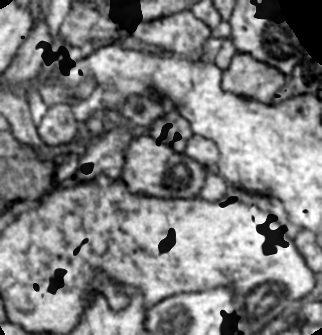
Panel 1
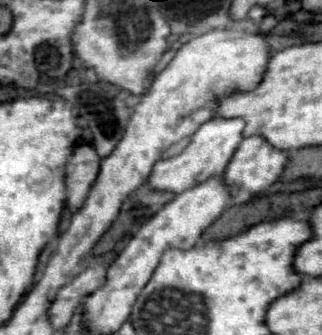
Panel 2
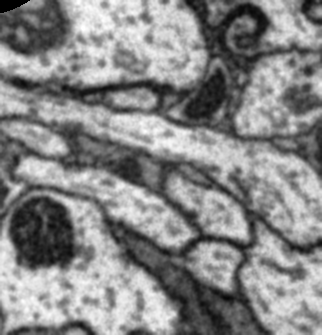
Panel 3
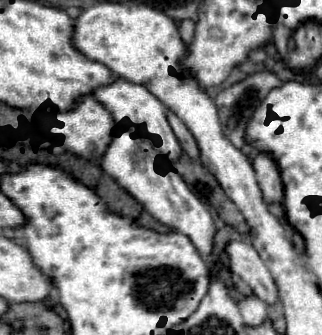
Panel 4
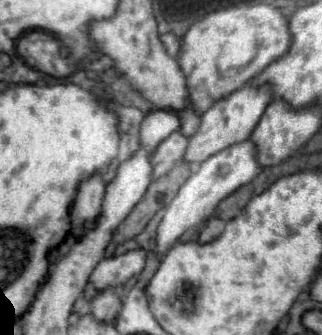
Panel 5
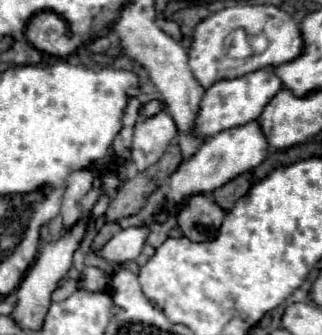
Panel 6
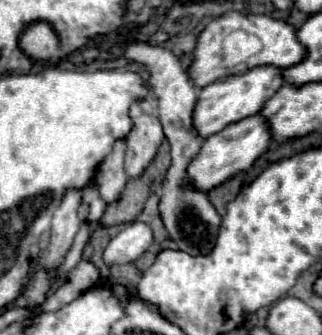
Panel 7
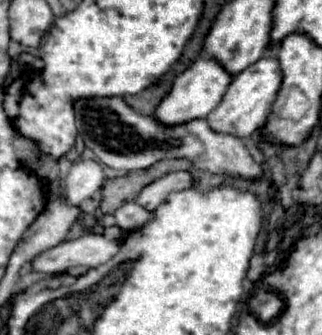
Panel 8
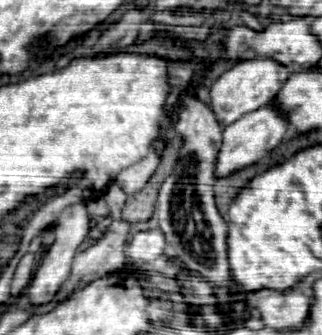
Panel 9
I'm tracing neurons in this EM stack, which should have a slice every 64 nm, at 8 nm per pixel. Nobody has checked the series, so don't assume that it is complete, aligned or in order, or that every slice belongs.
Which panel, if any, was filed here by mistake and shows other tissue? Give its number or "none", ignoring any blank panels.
1

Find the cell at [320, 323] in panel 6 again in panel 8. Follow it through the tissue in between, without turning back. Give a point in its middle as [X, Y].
[29, 17]

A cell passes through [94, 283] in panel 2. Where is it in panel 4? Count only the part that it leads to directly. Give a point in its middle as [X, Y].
[245, 260]

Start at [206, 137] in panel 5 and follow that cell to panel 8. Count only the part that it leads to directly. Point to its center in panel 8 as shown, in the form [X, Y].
[248, 99]

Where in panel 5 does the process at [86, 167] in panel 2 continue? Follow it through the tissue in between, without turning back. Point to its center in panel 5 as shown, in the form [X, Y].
[87, 204]

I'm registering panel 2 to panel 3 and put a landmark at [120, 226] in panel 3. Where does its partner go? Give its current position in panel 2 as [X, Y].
[196, 238]

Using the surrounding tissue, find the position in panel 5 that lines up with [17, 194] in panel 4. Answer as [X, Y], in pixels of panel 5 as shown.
[318, 210]

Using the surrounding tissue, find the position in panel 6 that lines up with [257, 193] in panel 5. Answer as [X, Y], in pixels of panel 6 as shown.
[258, 183]

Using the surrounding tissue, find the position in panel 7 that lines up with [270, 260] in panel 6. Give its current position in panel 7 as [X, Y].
[260, 264]

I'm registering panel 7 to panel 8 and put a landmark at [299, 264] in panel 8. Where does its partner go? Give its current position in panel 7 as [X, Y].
[86, 23]

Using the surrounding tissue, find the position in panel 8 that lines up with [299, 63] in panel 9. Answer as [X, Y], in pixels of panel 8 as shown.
[284, 44]

